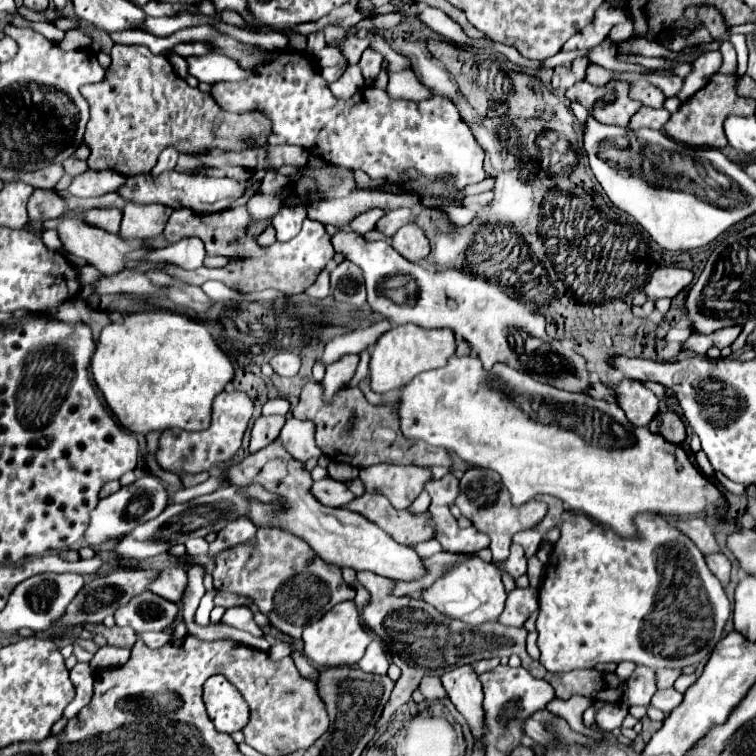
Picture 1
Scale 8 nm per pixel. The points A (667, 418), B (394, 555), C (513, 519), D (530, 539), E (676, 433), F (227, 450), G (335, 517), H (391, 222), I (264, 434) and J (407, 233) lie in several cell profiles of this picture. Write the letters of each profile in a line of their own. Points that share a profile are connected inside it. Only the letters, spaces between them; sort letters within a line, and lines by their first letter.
A E
B G
C
D
F
H
I
J

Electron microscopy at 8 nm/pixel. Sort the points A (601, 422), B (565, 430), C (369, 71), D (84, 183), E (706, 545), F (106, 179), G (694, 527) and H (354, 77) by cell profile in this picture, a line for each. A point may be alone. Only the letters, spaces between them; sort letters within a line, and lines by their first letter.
A B
C
D F
E G
H

